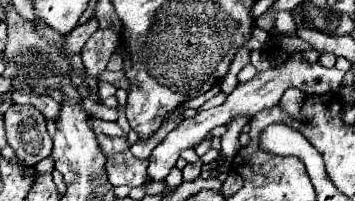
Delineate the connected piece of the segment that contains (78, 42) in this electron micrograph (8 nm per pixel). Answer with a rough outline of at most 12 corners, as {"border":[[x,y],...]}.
{"border":[[93,16],[65,36],[69,54],[81,52],[99,22]]}

